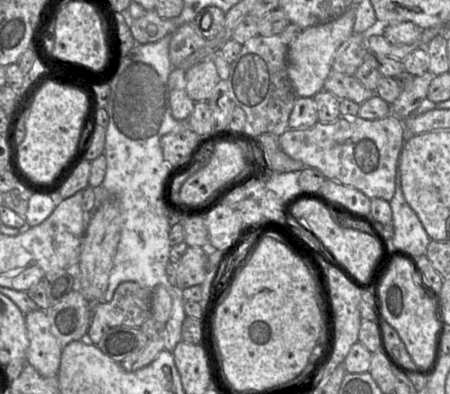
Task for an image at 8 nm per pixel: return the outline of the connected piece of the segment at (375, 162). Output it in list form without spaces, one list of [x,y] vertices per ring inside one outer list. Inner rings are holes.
[[[394,114],[376,120],[365,120],[358,116],[342,117],[333,123],[317,122],[307,129],[288,129],[278,138],[281,150],[294,160],[302,162],[304,167],[318,169],[326,179],[340,182],[364,193],[368,198],[380,198],[390,201],[395,193],[395,178],[401,150],[407,140],[404,121]]]

